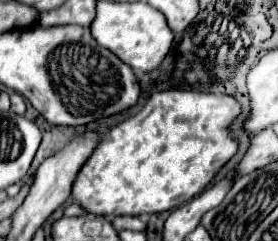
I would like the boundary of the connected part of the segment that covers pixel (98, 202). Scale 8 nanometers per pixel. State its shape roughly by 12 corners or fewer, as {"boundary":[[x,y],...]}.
{"boundary":[[153,93],[71,195],[103,217],[175,209],[235,155],[239,103]]}

